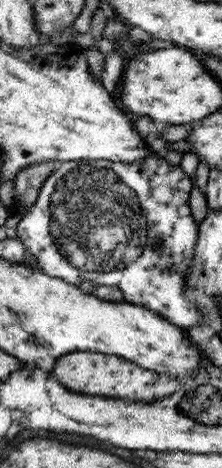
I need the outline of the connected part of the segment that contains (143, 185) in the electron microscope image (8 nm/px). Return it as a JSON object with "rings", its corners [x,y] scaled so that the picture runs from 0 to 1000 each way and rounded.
{"rings":[[[734,331],[676,333],[644,348],[500,348],[486,342],[342,342],[279,346],[261,350],[216,378],[207,378],[180,408],[171,408],[171,425],[149,434],[144,442],[104,457],[104,466],[77,481],[81,506],[108,521],[113,536],[144,538],[153,547],[158,568],[176,579],[216,585],[221,592],[252,592],[311,605],[315,611],[347,611],[387,628],[423,626],[432,615],[459,609],[523,611],[550,620],[559,645],[689,662],[694,669],[721,669],[730,677],[748,677],[784,694],[820,701],[878,697],[883,692],[928,690],[928,677],[910,677],[910,669],[892,660],[851,652],[838,639],[838,611],[847,611],[847,577],[869,562],[874,545],[887,536],[887,511],[901,502],[901,481],[874,472],[865,464],[860,442],[851,438],[856,417],[874,404],[874,382],[842,370],[820,365],[806,355],[757,350]]]}

